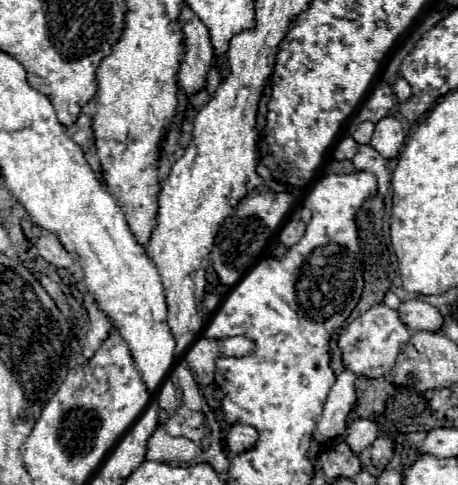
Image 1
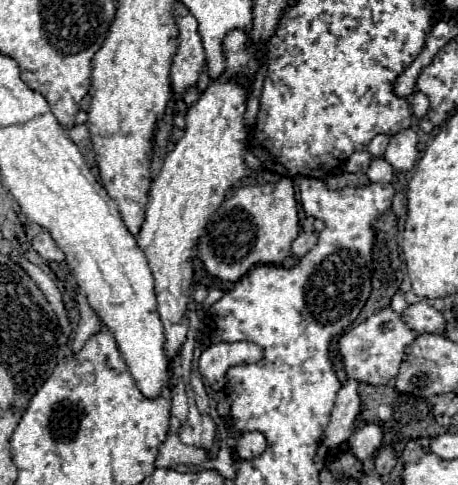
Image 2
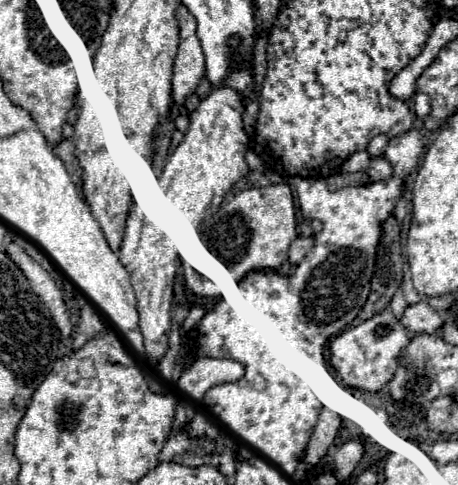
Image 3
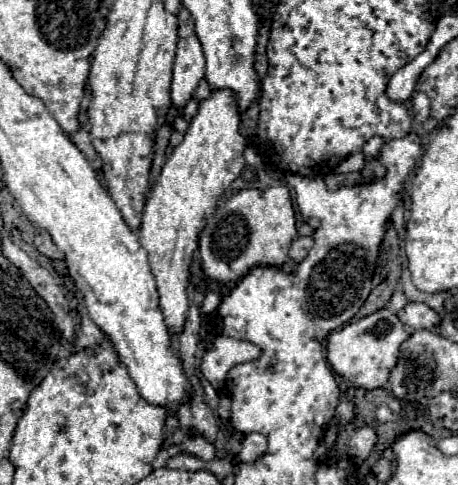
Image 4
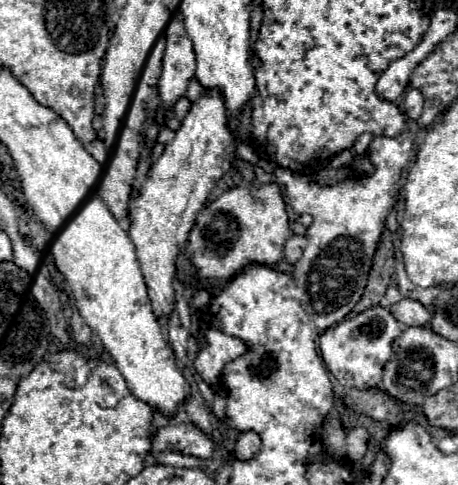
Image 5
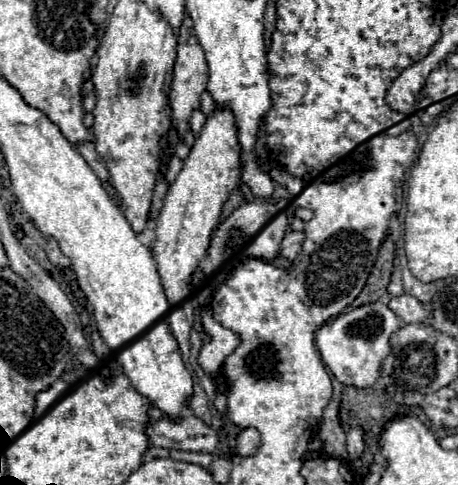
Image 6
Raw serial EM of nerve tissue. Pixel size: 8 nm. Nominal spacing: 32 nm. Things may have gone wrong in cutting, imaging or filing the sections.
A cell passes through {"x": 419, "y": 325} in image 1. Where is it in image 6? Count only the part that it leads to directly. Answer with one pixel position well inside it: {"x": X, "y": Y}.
{"x": 407, "y": 308}

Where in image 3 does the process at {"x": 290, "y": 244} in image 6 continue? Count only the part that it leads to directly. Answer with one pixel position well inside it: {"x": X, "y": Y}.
{"x": 302, "y": 246}

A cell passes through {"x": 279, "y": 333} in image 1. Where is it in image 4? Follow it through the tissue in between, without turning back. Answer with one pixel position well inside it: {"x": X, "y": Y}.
{"x": 289, "y": 395}

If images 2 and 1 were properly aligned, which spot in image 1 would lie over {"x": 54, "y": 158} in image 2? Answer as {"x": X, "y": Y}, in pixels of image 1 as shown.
{"x": 59, "y": 162}

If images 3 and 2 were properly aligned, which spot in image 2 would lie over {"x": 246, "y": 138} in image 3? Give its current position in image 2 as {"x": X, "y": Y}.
{"x": 246, "y": 137}

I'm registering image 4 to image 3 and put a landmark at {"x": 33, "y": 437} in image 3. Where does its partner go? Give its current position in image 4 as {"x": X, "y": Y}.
{"x": 28, "y": 443}

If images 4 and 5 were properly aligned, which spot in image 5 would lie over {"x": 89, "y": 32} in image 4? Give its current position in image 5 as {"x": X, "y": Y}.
{"x": 100, "y": 37}

